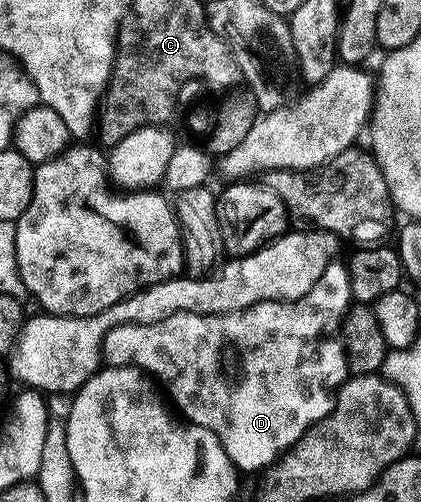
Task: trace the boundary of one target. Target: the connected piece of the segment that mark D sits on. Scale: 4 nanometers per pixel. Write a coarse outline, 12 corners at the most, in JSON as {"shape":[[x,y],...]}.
{"shape":[[349,267],[116,326],[103,361],[261,473],[348,379]]}

